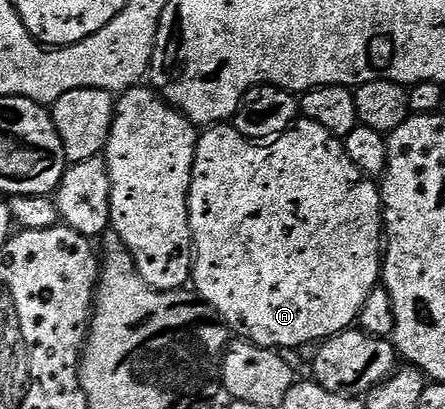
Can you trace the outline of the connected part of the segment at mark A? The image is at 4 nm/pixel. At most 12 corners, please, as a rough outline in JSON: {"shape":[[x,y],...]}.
{"shape":[[321,123],[198,134],[193,289],[288,351],[358,322],[383,198]]}

